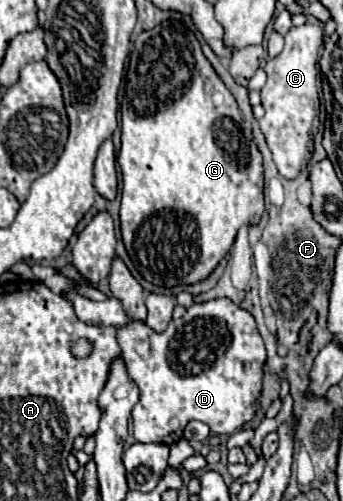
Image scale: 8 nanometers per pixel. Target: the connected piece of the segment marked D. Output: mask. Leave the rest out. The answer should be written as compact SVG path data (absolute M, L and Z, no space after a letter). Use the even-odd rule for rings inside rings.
M216 298L202 304L192 304L188 312L172 320L164 332L154 332L144 322L132 322L118 330L118 344L122 348L122 360L126 364L128 376L140 390L140 400L132 408L134 438L138 442L158 442L158 444L176 444L178 430L180 436L190 420L200 420L210 426L212 434L232 434L240 430L256 412L256 398L262 384L262 364L266 362L264 342L256 330L254 318L238 308L228 298ZM138 342L148 342L148 356L136 352Z

